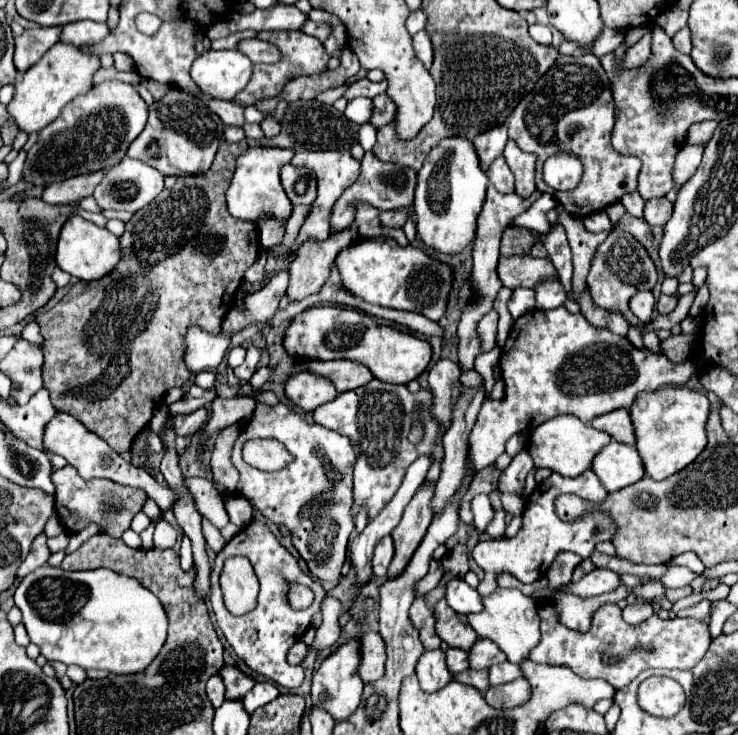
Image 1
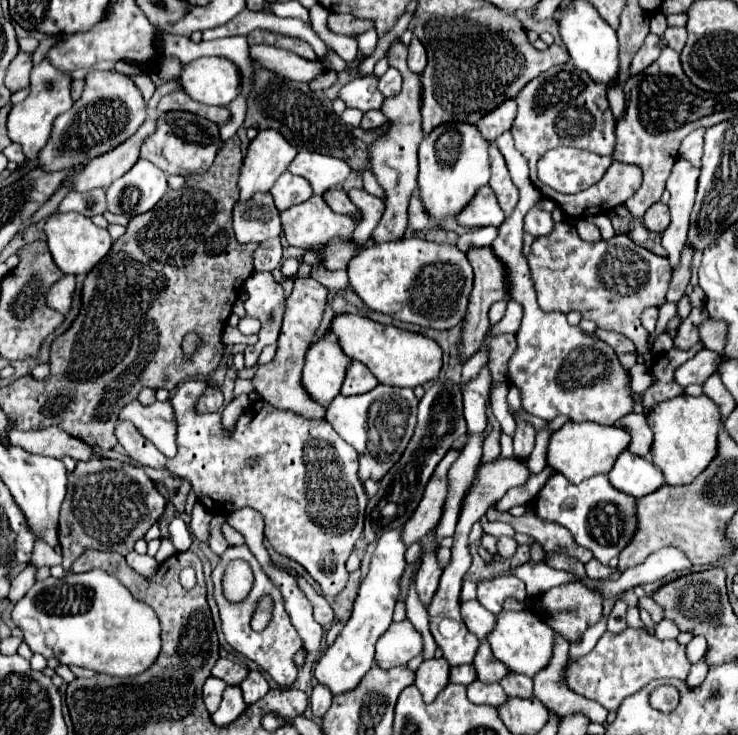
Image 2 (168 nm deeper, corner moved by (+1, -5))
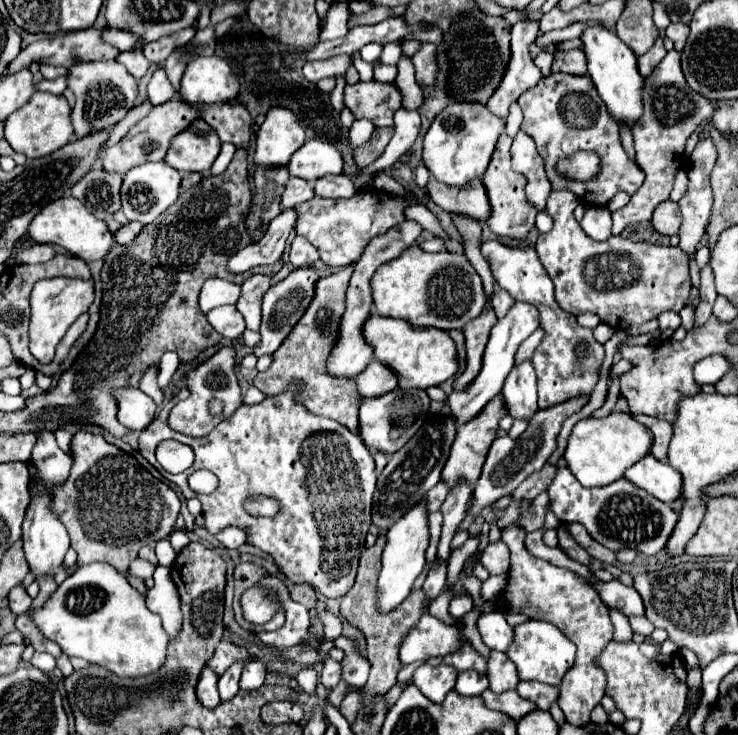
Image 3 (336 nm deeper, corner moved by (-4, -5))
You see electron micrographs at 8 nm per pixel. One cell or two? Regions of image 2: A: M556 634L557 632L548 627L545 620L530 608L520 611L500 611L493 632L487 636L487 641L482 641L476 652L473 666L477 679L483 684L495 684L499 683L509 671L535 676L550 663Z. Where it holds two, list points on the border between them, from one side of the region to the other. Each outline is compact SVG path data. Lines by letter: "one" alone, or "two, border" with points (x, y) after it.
A: two, border (486, 642), (489, 644), (493, 655), (509, 670)

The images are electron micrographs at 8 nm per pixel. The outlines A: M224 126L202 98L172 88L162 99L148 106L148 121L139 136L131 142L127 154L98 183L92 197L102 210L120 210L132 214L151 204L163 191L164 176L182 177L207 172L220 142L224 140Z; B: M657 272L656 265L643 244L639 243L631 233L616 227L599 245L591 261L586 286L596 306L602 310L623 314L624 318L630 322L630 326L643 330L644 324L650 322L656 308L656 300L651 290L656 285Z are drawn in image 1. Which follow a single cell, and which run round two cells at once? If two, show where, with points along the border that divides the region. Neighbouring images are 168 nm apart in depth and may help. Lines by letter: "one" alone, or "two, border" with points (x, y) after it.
A: two, border (126, 156), (141, 160), (164, 175)
B: two, border (650, 290), (637, 290), (630, 297), (627, 304), (629, 310), (644, 323)

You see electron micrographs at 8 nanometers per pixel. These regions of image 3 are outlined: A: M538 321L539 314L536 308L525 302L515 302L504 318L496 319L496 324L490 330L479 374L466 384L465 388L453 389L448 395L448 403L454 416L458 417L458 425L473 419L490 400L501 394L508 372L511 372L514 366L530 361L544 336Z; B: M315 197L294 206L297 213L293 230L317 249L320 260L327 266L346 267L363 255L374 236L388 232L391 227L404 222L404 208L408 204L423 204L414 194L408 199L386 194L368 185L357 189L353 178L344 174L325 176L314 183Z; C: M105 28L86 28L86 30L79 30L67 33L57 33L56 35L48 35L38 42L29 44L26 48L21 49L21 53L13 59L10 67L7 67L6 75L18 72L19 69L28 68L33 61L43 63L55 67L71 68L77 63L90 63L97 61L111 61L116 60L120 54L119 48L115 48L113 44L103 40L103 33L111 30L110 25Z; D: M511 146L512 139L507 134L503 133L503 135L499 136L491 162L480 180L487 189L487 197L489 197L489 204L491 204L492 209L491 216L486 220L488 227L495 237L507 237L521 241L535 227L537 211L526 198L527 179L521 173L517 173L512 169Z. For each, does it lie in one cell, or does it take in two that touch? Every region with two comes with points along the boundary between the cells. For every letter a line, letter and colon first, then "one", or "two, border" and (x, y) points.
A: two, border (539, 326), (516, 349), (513, 356), (514, 365)
B: two, border (357, 189), (350, 198), (316, 196)
C: one
D: one

